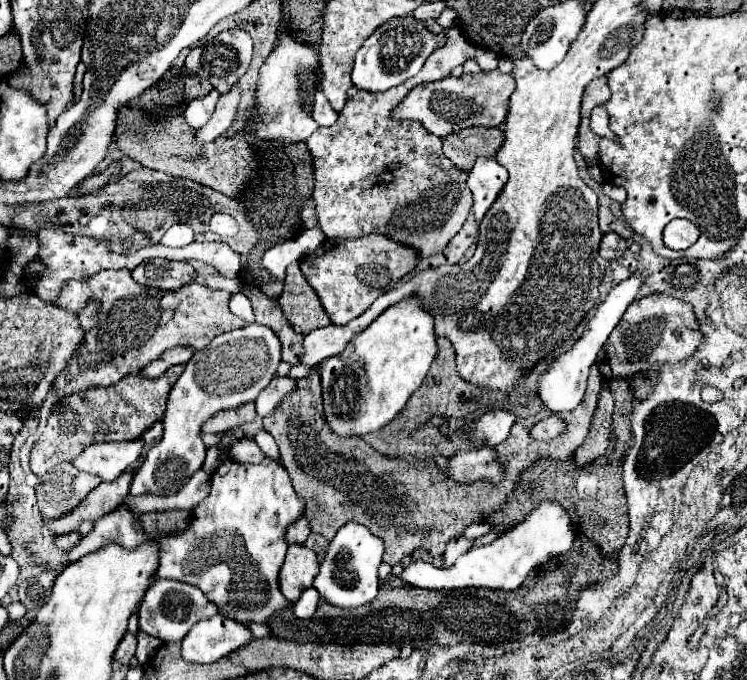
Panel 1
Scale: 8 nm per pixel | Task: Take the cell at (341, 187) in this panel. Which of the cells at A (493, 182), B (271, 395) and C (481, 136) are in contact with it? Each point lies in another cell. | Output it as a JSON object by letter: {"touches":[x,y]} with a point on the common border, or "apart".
{"A":{"touches":[469,192]},"B":"apart","C":{"touches":[450,159]}}

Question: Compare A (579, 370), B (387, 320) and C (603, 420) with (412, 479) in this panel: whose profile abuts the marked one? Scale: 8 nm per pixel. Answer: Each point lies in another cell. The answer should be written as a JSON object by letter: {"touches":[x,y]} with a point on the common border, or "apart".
{"A":{"touches":[584,392]},"B":{"touches":[324,412]},"C":{"touches":[591,419]}}

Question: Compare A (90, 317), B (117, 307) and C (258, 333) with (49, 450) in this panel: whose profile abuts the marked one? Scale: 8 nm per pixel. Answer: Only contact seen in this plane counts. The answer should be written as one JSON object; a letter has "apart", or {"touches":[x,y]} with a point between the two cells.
{"A":"apart","B":{"touches":[97,388]},"C":{"touches":[170,392]}}

